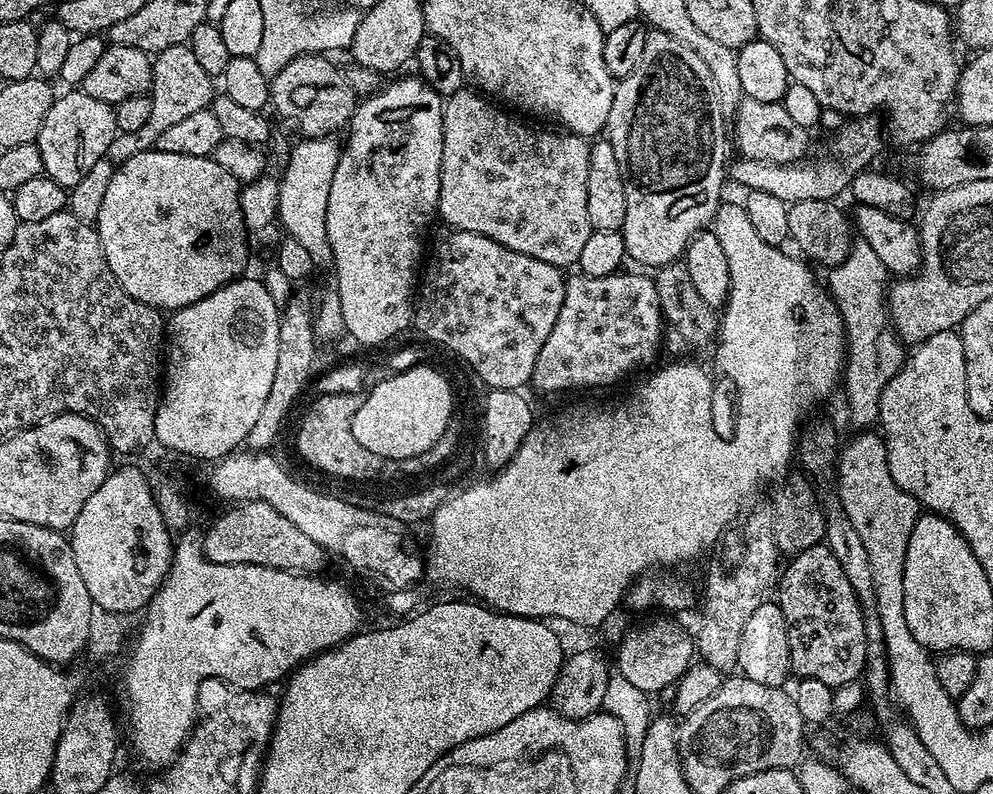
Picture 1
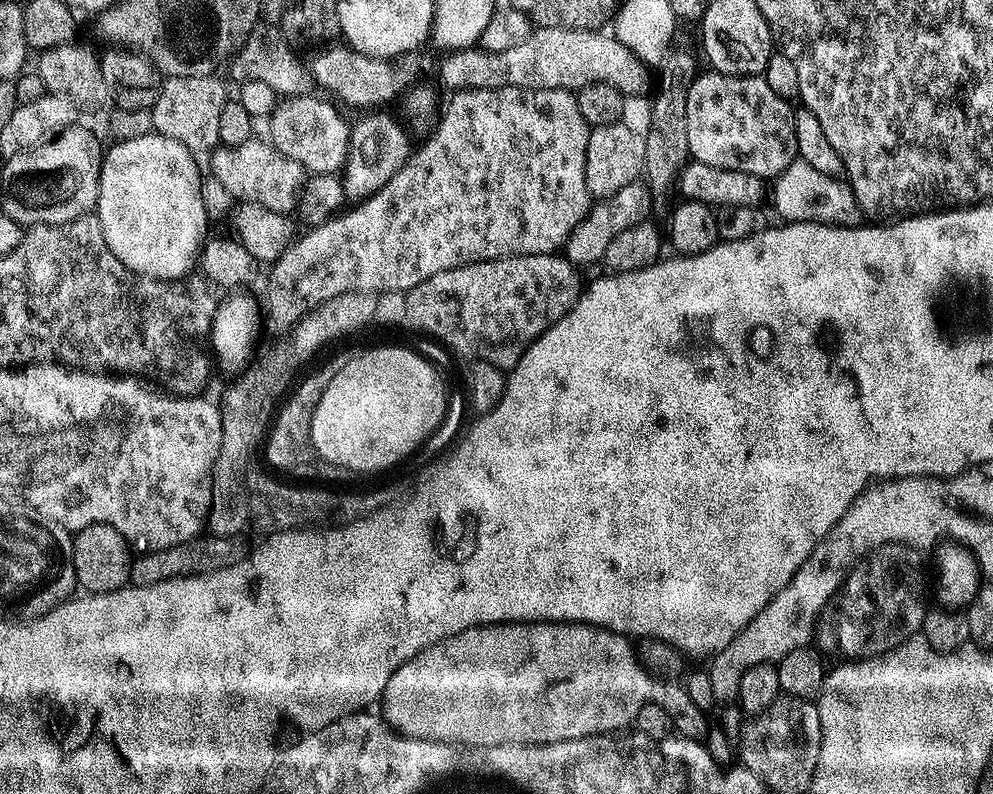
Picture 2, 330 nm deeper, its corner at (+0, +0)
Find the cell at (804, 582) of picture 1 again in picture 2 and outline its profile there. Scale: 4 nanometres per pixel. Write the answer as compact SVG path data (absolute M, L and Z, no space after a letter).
M883 544L852 565L842 581L834 606L821 615L816 625L814 644L821 653L841 652L853 661L867 660L870 656L883 656L897 648L924 627L924 568L920 565L921 553L906 544Z

